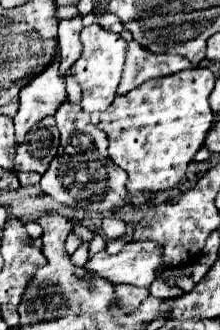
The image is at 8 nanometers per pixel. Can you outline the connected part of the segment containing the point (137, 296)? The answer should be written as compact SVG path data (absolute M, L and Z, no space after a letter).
M116 285L114 289L118 295L118 307L124 309L126 313L134 311L150 295L150 291L144 287L140 289L140 287L132 287L132 285Z

